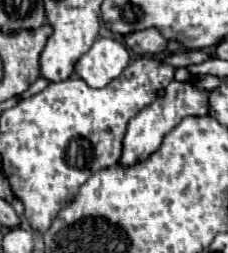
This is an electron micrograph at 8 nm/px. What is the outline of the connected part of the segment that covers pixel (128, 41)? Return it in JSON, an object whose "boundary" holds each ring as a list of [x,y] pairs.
{"boundary":[[[145,29],[131,35],[125,35],[125,45],[137,55],[157,55],[167,49],[167,39],[161,35],[159,29]]]}

